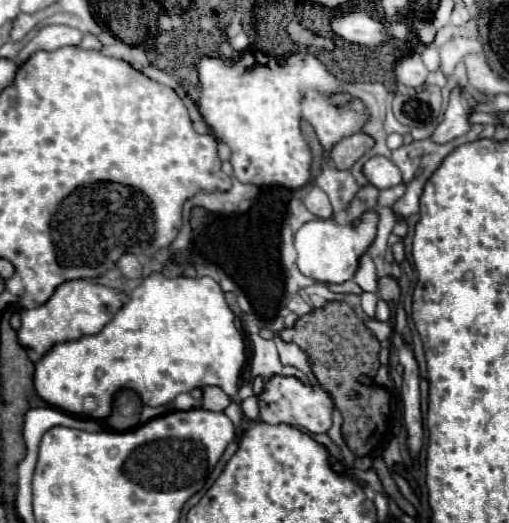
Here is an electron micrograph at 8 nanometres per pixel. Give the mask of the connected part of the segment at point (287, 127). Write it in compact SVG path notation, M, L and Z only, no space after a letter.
M292 52L286 58L268 58L262 56L258 60L266 62L252 62L246 66L246 58L240 60L226 60L216 56L204 56L198 62L198 78L200 78L200 98L198 110L204 122L212 128L218 140L226 142L232 150L232 168L234 176L240 182L254 184L254 186L284 186L290 190L302 188L310 182L310 148L302 148L302 132L300 122L308 120L314 124L316 136L322 142L324 150L330 152L336 142L346 138L348 134L358 132L368 120L370 114L360 98L350 96L344 106L334 106L330 98L342 92L342 84L334 74L330 74L324 64L310 52Z

